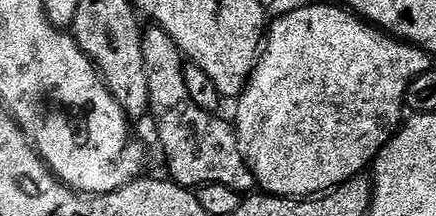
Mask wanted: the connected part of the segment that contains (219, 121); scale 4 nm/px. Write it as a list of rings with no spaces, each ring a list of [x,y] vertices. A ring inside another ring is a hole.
[[[157,27],[147,28],[142,34],[142,46],[148,71],[149,116],[154,117],[155,123],[158,124],[158,141],[162,144],[162,153],[166,156],[167,167],[170,168],[169,180],[191,191],[203,185],[220,183],[224,187],[232,187],[239,195],[253,194],[256,189],[254,172],[250,170],[250,164],[246,161],[245,155],[240,152],[235,126],[231,122],[229,125],[222,115],[209,113],[196,107],[196,103],[192,103],[192,95],[188,95],[188,86],[184,84],[186,70],[184,58],[180,47],[176,47],[172,35]]]

